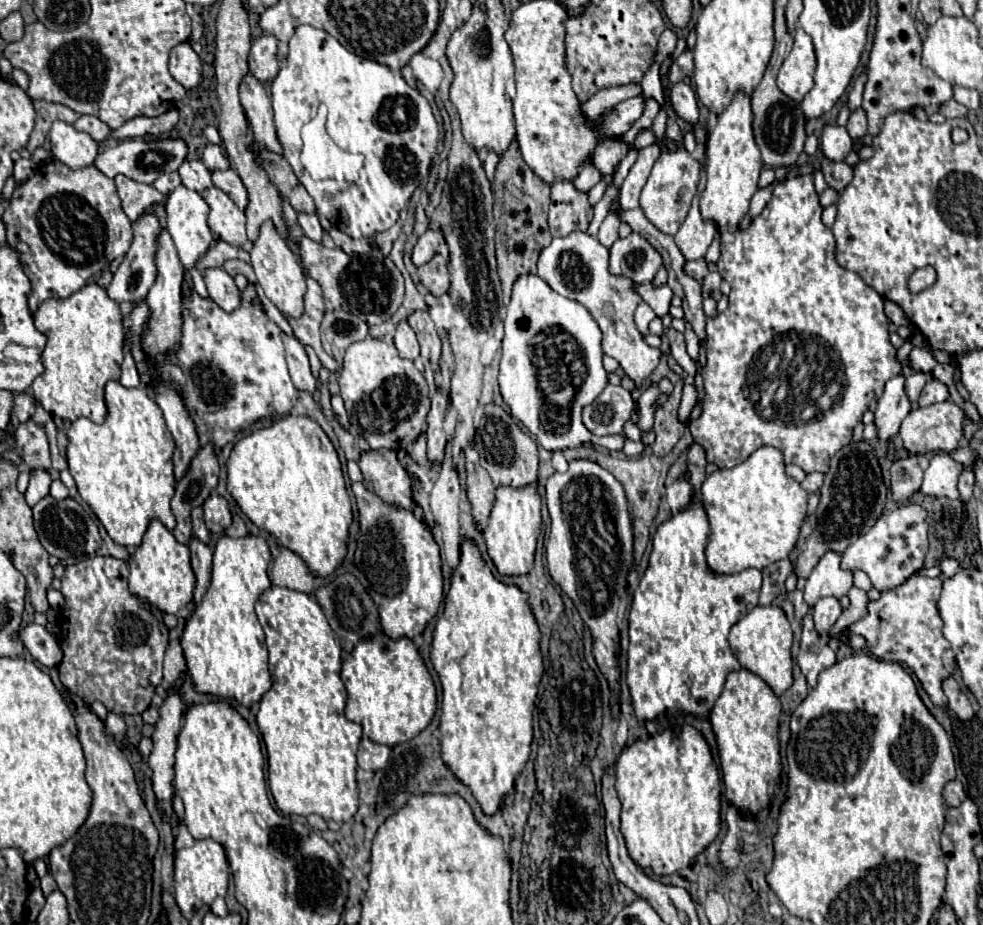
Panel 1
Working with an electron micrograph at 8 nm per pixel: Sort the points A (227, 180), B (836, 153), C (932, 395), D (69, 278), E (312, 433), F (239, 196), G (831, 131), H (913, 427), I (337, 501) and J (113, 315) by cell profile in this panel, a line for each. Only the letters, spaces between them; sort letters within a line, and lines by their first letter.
A F
B G
C
D
E I
H
J

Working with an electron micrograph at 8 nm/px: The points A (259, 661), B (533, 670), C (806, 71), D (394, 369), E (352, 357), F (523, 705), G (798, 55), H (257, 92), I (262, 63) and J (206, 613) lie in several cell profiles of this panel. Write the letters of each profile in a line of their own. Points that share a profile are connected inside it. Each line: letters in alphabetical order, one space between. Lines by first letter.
A J
B F
C G
D E
H
I

